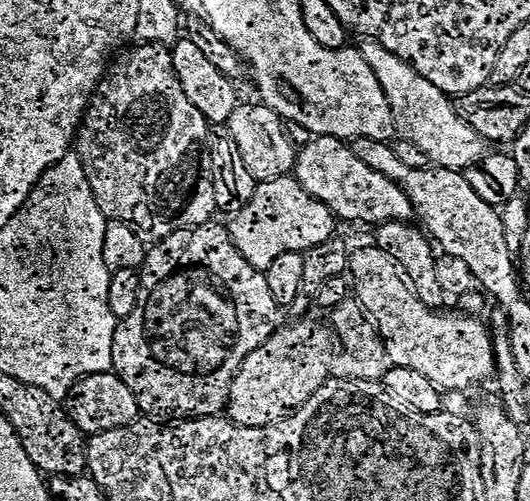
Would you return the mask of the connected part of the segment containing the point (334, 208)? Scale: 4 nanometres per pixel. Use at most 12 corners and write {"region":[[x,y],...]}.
{"region":[[337,138],[296,158],[297,185],[335,219],[409,223],[402,187]]}

